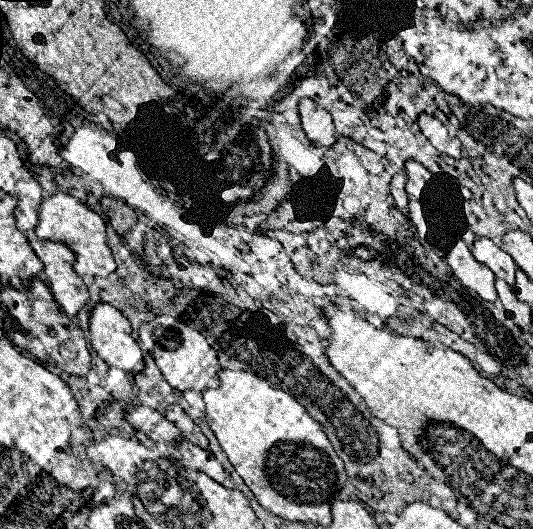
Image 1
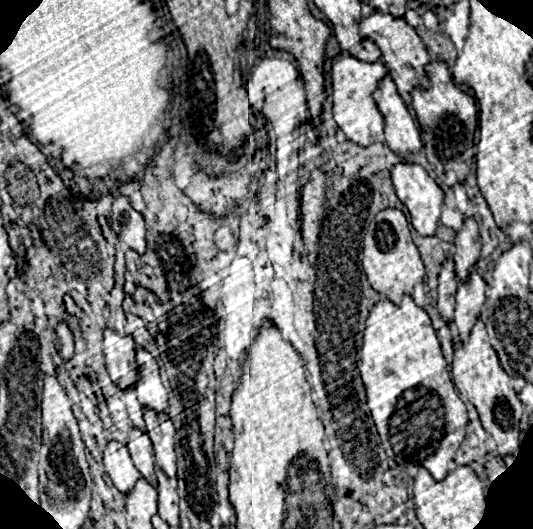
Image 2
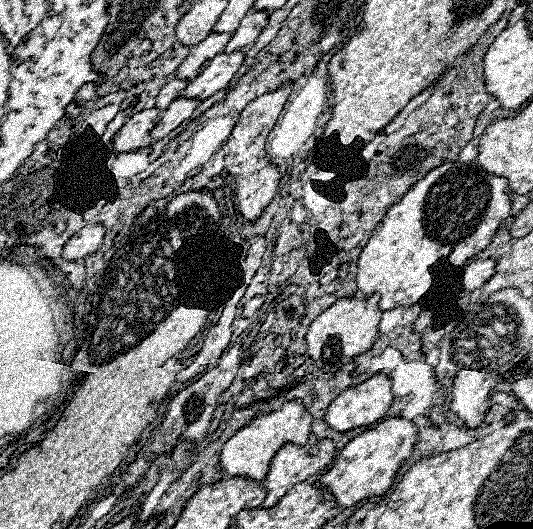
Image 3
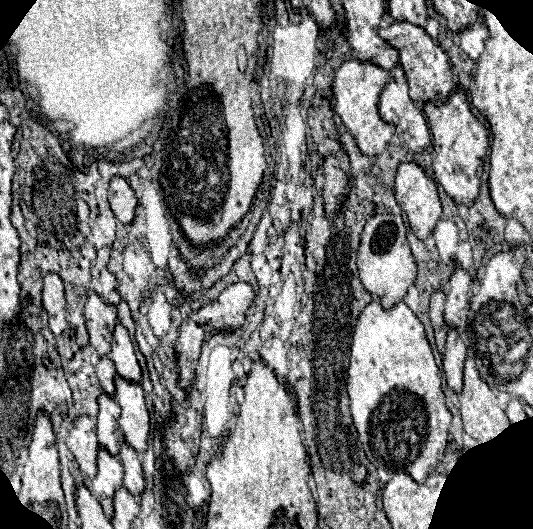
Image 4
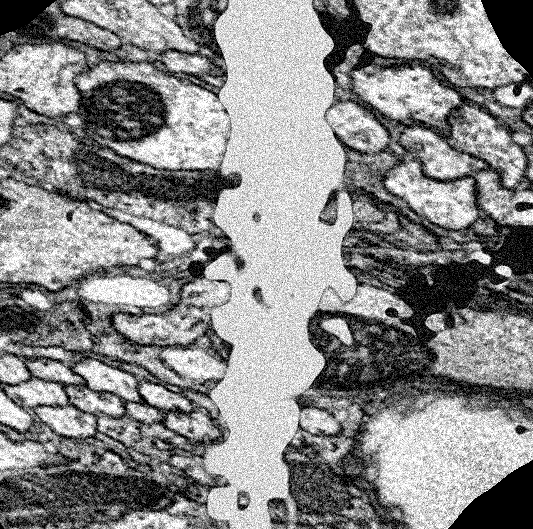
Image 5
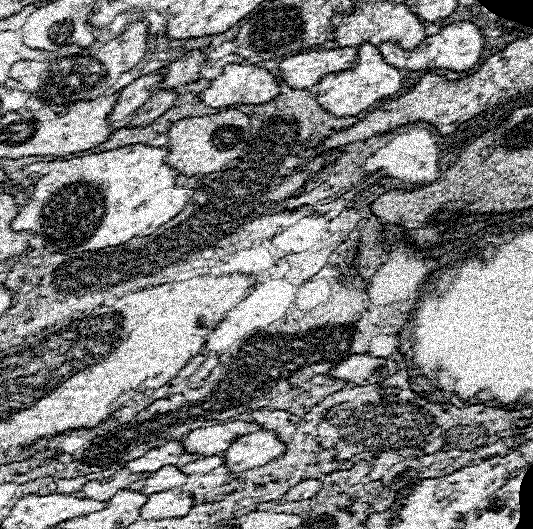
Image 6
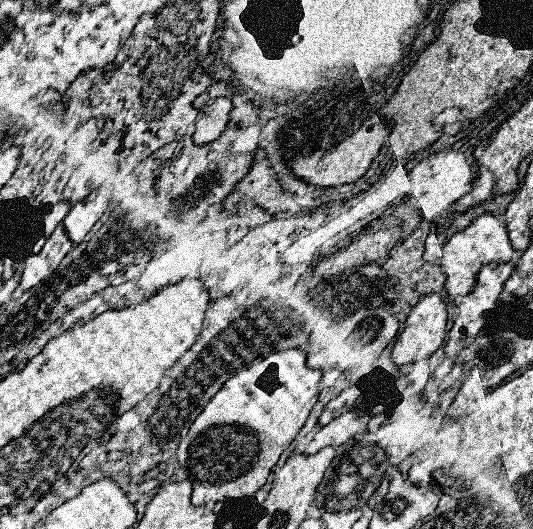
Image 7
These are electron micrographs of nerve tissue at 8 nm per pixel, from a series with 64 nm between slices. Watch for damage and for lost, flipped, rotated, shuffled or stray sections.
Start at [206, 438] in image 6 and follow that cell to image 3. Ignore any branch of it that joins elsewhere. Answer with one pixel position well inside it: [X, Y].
[181, 108]

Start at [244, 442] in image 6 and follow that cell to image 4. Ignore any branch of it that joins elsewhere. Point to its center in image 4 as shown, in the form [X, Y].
[100, 318]

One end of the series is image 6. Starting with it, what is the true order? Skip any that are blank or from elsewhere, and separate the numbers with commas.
6, 2, 7, 1, 4, 5, 3

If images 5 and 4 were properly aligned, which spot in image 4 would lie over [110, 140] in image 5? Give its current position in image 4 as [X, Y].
[365, 438]

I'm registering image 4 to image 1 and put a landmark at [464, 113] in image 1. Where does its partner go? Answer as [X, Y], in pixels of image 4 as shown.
[22, 315]

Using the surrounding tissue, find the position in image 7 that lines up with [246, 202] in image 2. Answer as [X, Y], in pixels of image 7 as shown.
[295, 210]

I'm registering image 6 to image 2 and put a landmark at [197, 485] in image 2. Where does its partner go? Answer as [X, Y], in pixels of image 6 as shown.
[118, 451]

